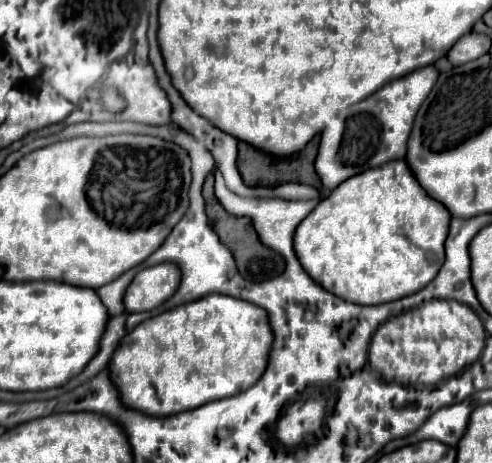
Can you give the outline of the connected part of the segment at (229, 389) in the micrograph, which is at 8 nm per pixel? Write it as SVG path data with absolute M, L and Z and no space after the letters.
M208 294L206 298L166 310L138 324L128 336L120 340L108 364L108 372L124 406L128 406L130 410L138 410L146 416L174 416L204 406L212 400L234 396L248 390L248 386L254 386L254 382L258 382L268 364L272 340L274 336L262 308L232 296Z

